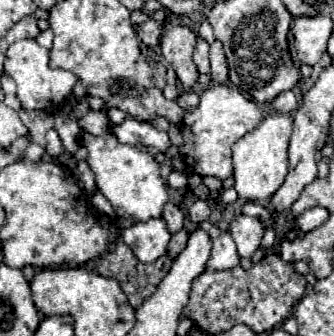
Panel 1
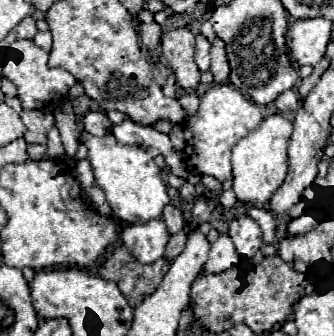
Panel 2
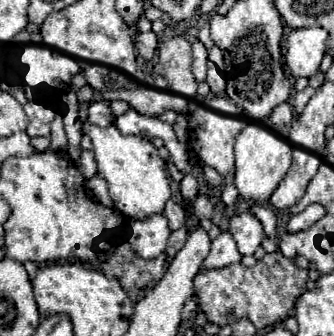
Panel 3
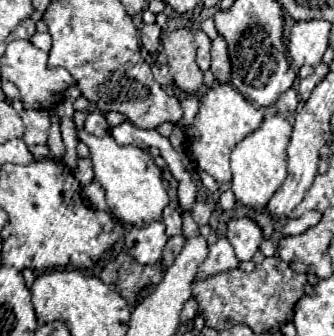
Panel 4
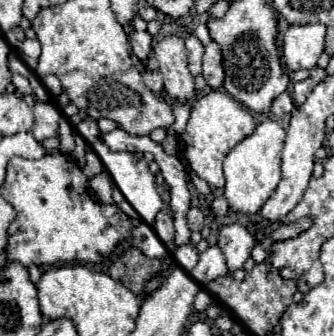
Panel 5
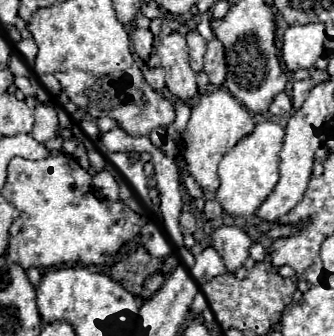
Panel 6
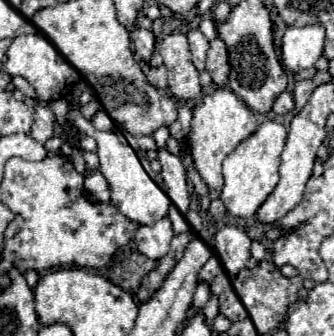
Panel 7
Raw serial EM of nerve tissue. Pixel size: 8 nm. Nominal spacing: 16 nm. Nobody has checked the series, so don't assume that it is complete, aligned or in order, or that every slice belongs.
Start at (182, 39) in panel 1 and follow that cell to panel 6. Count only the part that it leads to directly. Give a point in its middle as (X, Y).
(181, 80)

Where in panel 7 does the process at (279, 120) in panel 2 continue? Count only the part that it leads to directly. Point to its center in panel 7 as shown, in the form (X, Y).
(251, 173)

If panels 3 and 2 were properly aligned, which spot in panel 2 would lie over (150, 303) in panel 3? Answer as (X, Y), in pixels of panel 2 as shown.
(148, 308)

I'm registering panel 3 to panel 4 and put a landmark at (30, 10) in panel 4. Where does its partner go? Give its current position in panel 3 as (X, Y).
(25, 23)

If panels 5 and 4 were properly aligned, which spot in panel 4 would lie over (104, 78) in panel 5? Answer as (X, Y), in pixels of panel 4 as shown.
(113, 71)

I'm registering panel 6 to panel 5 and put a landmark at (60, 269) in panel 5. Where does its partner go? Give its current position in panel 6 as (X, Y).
(60, 270)

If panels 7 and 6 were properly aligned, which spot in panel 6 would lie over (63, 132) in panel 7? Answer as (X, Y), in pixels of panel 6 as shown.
(65, 132)

